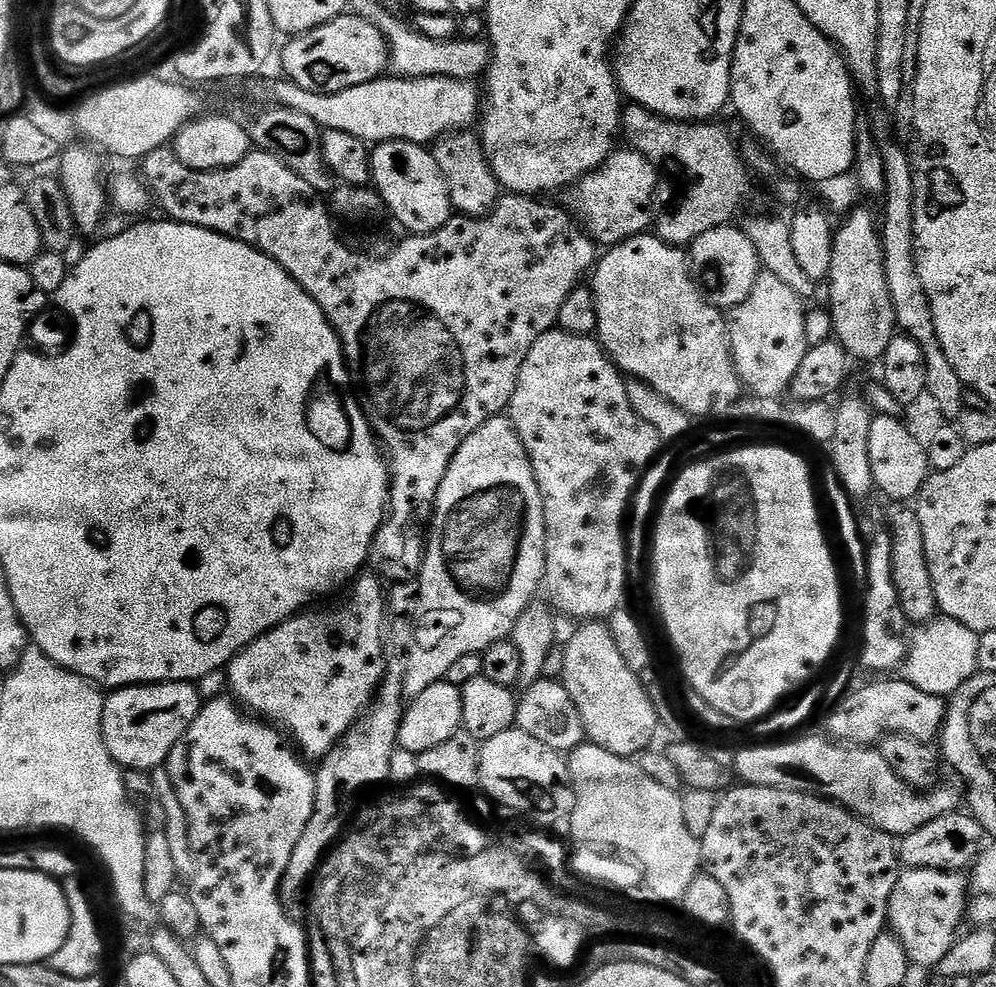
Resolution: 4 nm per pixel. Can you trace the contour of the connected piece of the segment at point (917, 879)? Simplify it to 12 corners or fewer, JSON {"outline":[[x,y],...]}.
{"outline":[[901,871],[888,924],[935,969],[968,915],[969,877]]}

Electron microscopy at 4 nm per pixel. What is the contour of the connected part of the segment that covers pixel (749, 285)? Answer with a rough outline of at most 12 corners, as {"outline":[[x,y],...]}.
{"outline":[[743,227],[706,230],[690,245],[710,303],[747,302],[762,275]]}

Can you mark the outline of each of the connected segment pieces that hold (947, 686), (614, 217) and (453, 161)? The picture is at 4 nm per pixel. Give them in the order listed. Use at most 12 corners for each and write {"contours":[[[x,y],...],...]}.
{"contours":[[[937,618],[911,637],[903,679],[951,697],[975,676],[980,637]],[[635,150],[567,189],[597,245],[653,227],[657,165]],[[475,131],[431,149],[461,216],[489,216],[502,189]]]}

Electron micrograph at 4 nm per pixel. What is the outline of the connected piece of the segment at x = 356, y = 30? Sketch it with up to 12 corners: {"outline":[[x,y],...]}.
{"outline":[[345,14],[284,48],[302,90],[334,94],[389,71],[388,40]]}

